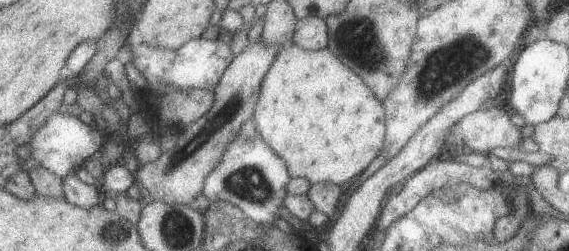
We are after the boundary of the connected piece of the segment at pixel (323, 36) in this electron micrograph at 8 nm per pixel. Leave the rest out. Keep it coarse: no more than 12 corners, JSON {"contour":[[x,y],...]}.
{"contour":[[327,18],[300,20],[295,43],[307,50],[328,48]]}

